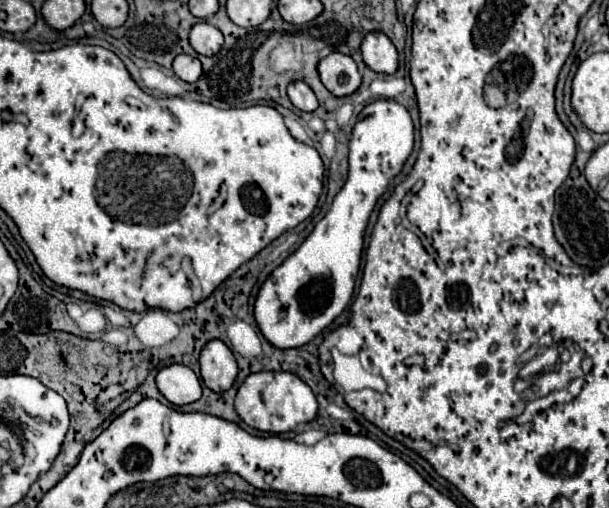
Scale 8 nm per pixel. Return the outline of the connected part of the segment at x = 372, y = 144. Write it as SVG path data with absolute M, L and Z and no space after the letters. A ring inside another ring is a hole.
M389 99L371 101L359 113L349 141L349 177L335 195L327 215L311 235L277 267L259 289L255 319L265 339L279 347L301 347L319 335L351 301L355 275L361 267L363 235L375 203L385 193L413 151L413 121L409 111Z

